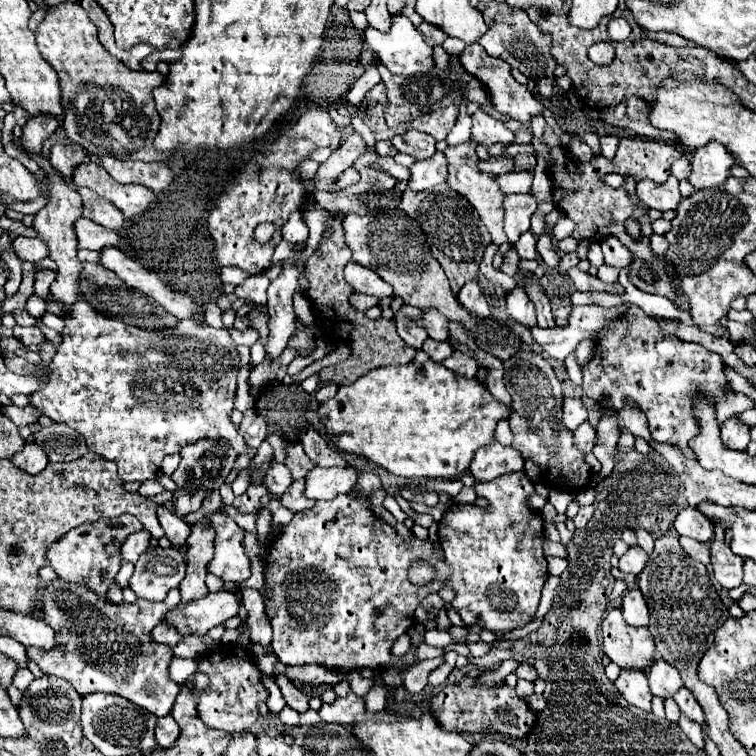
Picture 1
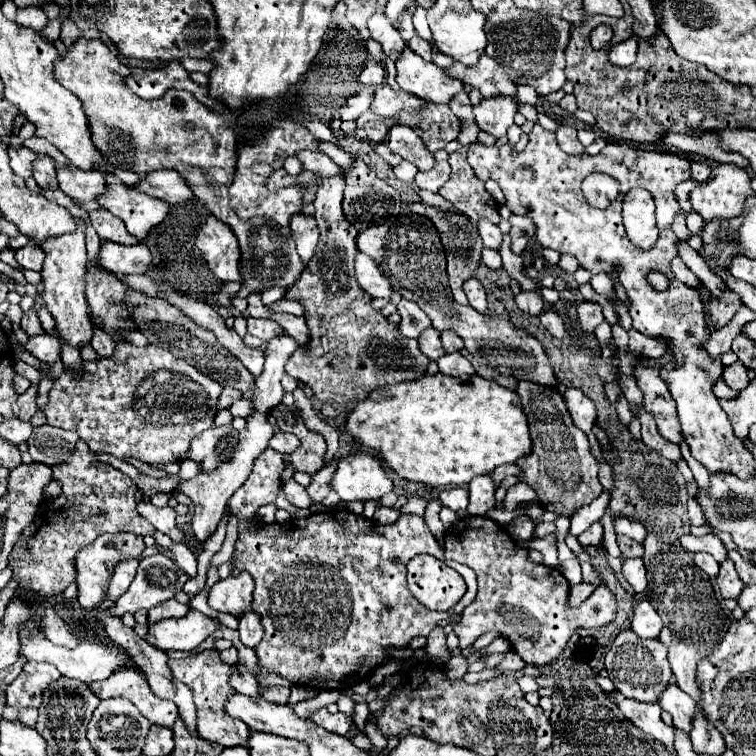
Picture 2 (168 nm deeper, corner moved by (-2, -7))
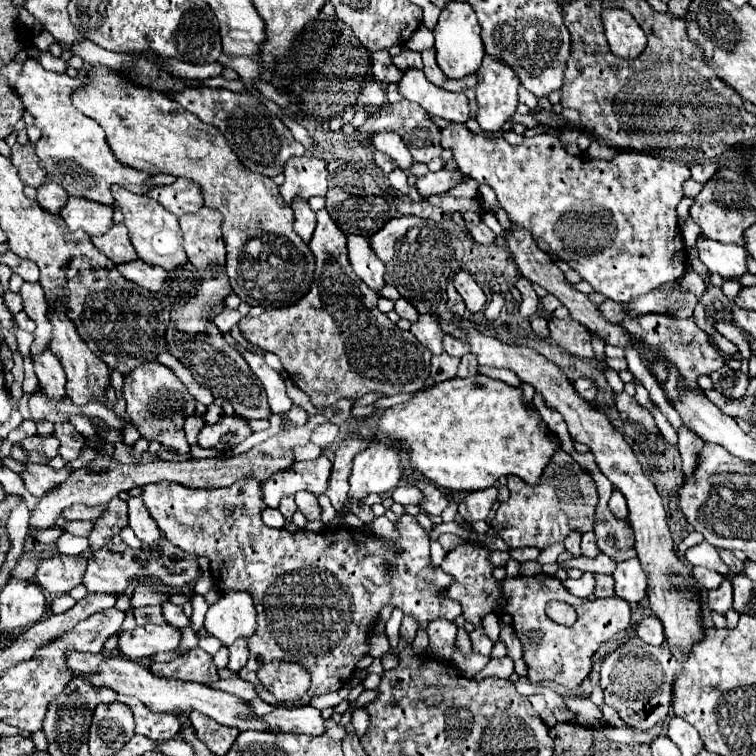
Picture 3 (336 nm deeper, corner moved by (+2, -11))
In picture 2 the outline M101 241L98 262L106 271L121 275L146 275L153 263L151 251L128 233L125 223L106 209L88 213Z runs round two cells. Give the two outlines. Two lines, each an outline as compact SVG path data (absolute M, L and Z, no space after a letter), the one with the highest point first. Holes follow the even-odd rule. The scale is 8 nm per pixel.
M106 209L88 213L97 235L102 241L120 243L126 246L138 245L139 240L128 233L125 223Z
M101 241L98 262L106 271L121 275L146 275L153 263L151 251L142 242L126 246L120 243Z

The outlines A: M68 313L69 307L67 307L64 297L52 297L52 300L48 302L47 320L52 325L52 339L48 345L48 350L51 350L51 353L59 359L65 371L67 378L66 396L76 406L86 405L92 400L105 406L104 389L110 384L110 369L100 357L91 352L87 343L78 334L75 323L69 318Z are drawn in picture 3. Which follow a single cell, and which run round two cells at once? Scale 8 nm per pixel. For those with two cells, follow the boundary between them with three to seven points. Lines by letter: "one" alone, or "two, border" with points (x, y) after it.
A: one

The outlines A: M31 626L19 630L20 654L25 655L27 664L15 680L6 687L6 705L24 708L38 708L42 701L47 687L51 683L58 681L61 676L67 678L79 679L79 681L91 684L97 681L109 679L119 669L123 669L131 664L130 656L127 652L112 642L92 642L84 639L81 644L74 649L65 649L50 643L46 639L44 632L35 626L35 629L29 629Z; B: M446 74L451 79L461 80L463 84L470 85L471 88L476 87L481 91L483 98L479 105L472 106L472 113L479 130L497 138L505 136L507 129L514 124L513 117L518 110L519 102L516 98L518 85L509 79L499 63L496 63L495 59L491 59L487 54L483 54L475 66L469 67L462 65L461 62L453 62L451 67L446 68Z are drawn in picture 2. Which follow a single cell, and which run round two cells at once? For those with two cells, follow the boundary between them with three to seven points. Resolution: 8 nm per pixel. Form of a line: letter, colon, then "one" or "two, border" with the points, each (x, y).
A: two, border (27, 660), (50, 663), (61, 675)
B: two, border (515, 96), (511, 94), (494, 94), (483, 98)

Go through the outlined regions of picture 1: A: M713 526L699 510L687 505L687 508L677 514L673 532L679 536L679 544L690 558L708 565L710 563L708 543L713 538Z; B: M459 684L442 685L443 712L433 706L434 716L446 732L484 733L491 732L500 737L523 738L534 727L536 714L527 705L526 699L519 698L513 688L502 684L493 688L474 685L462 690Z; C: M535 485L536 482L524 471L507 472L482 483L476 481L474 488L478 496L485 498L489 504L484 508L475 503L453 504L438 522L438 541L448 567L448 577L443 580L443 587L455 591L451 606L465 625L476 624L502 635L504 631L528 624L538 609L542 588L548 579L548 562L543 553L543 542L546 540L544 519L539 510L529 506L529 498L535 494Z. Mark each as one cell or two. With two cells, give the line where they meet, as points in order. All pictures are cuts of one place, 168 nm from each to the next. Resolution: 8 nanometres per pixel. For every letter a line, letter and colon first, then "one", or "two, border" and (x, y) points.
A: two, border (679, 537), (691, 537), (707, 543)
B: one
C: one

